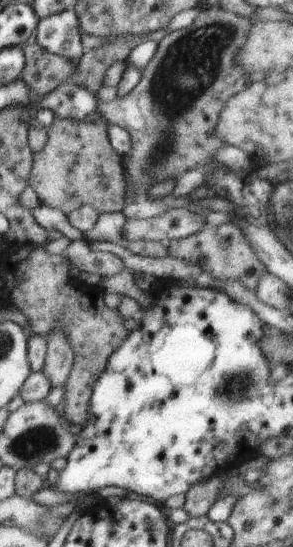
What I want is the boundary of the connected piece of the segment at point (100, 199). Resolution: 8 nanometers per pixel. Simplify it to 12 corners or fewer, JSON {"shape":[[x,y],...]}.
{"shape":[[103,116],[54,118],[28,185],[67,216],[127,204]]}

